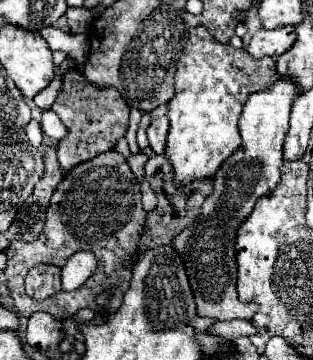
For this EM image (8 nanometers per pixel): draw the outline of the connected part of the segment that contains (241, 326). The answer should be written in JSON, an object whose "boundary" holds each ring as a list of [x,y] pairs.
{"boundary":[[[215,321],[207,333],[223,337],[225,341],[237,339],[237,337],[249,337],[255,333],[255,327],[251,327],[249,321]]]}

